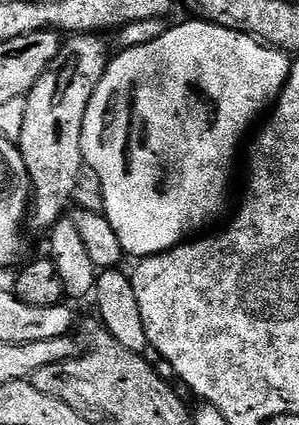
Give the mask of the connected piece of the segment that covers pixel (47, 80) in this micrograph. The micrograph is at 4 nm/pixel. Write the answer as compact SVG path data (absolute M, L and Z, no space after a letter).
M72 34L61 43L54 62L34 82L28 92L26 118L18 147L28 171L30 185L30 228L47 233L69 211L68 203L76 192L80 171L85 171L82 150L82 126L90 98L98 90L104 72L108 69L110 51L103 35Z

